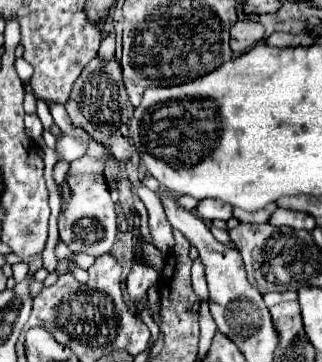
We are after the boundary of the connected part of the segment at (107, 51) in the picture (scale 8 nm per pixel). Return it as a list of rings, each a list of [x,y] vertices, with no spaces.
[[[110,33],[106,39],[102,39],[102,45],[100,45],[98,55],[102,57],[104,63],[108,63],[108,61],[114,59],[114,33]]]

